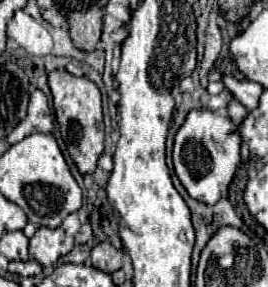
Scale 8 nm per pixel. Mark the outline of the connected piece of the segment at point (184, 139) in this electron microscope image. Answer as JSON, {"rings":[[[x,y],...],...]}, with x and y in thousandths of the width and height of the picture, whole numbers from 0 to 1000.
{"rings":[[[772,376],[713,383],[698,397],[690,432],[668,446],[646,502],[646,578],[653,606],[675,627],[698,676],[757,711],[802,711],[810,697],[847,683],[847,655],[869,627],[869,606],[899,564],[892,544],[892,474],[877,467],[869,425]]]}

